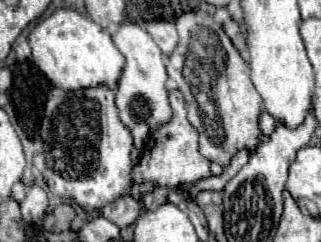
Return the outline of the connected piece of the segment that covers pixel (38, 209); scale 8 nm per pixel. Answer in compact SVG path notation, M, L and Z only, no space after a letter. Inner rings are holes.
M31 185L27 189L25 199L19 203L19 207L21 207L21 215L23 215L23 219L27 223L37 223L45 215L45 209L47 209L47 193L41 187Z

